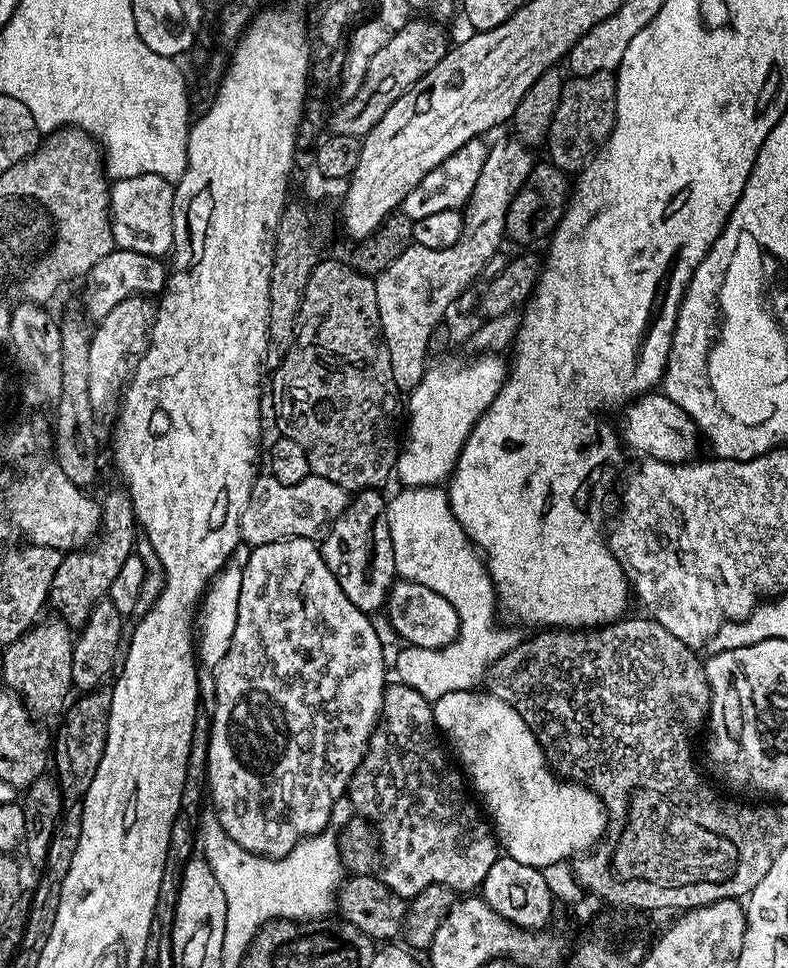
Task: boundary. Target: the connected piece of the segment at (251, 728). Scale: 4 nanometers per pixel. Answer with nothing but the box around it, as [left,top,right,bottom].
[206,536,386,858]

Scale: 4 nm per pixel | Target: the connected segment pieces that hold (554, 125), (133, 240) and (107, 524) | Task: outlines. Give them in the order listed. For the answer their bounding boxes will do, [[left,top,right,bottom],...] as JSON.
[[546,72,616,174],[110,174,178,257],[50,487,138,626]]

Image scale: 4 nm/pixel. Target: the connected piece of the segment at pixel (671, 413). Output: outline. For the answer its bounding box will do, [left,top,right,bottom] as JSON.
[622,390,702,464]

